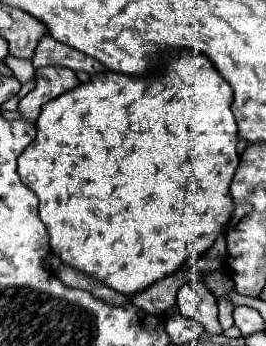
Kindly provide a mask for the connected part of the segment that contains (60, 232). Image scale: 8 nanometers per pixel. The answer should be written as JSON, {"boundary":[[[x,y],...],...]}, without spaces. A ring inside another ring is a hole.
{"boundary":[[[175,51],[173,57],[167,55],[163,67],[155,71],[153,77],[129,77],[129,75],[107,71],[105,75],[95,75],[87,83],[81,83],[77,89],[59,95],[55,101],[45,103],[37,119],[37,137],[19,155],[17,173],[23,185],[31,187],[31,191],[35,191],[35,195],[39,197],[39,219],[47,227],[51,239],[51,251],[65,265],[89,277],[95,277],[99,283],[127,297],[133,297],[145,291],[147,287],[151,287],[155,281],[175,273],[181,267],[181,263],[195,261],[201,255],[205,255],[213,247],[215,239],[225,233],[235,207],[229,197],[229,185],[239,165],[239,157],[237,157],[237,123],[229,109],[231,101],[233,101],[233,89],[217,73],[217,69],[207,57],[201,57],[193,51]]]}

